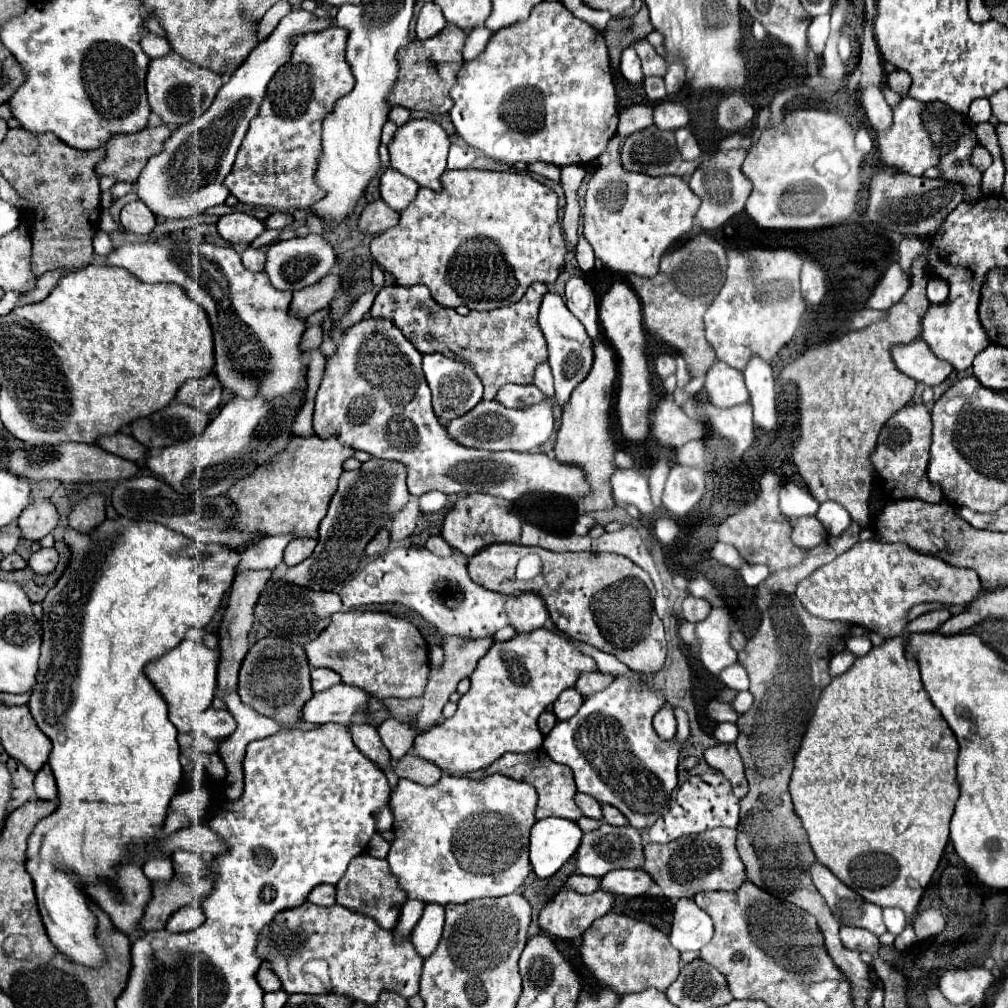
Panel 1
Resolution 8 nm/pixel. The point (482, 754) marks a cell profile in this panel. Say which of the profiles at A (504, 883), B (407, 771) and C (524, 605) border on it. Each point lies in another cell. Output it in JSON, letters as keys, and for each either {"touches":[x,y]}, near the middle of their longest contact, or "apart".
{"A":{"touches":[452,774]},"B":{"touches":[428,760]},"C":{"touches":[532,630]}}

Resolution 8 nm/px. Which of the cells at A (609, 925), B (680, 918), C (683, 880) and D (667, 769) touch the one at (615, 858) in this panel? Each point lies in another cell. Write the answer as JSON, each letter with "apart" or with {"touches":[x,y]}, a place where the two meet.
{"A":"apart","B":"apart","C":{"touches":[643,855]},"D":{"touches":[636,827]}}

